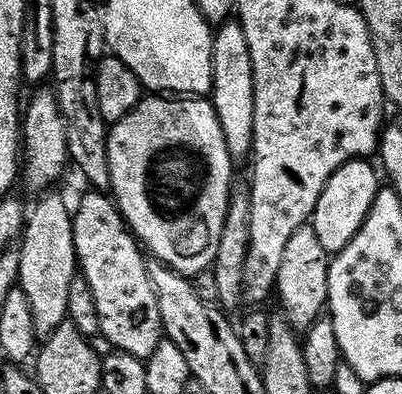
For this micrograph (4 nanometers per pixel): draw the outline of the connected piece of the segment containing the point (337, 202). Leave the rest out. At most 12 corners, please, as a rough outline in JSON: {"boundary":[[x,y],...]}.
{"boundary":[[355,158],[329,176],[309,225],[328,255],[357,236],[380,171]]}

